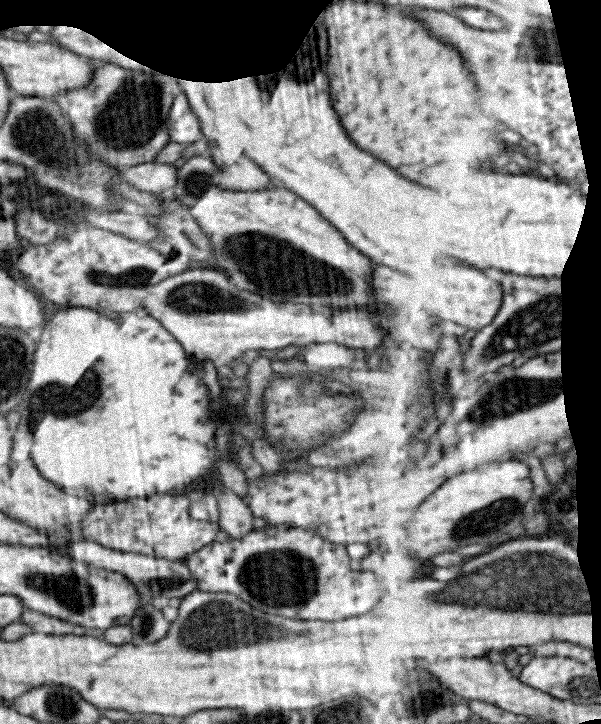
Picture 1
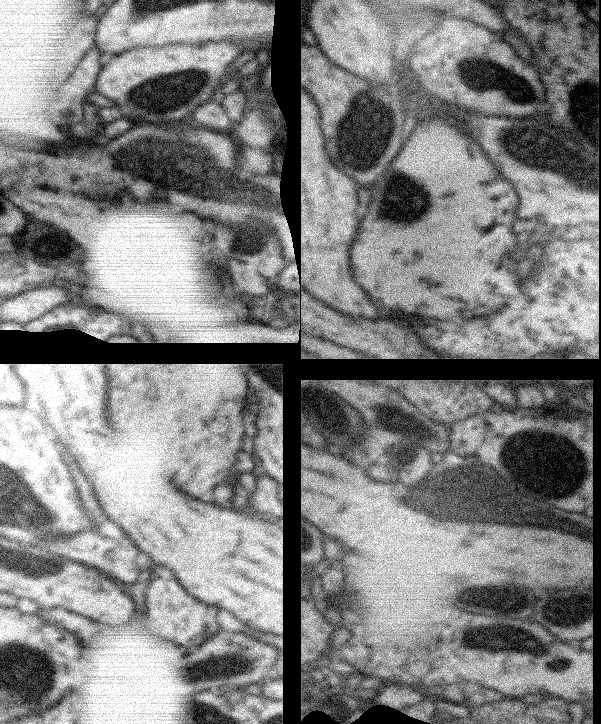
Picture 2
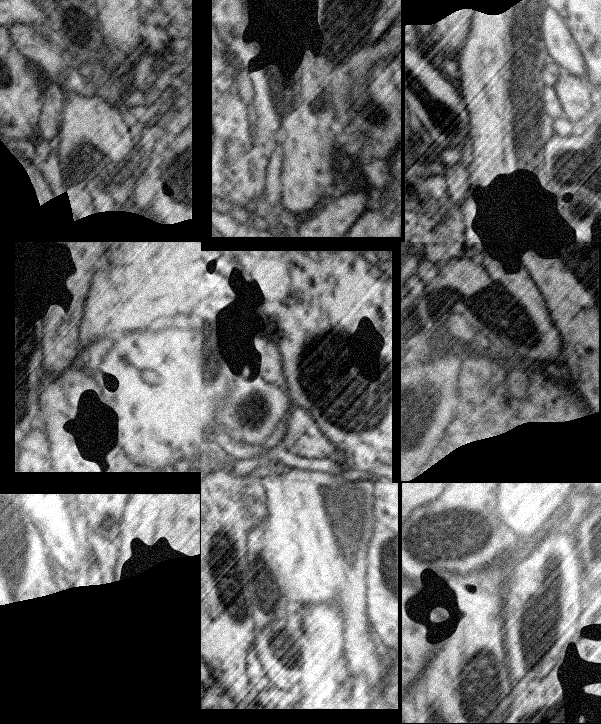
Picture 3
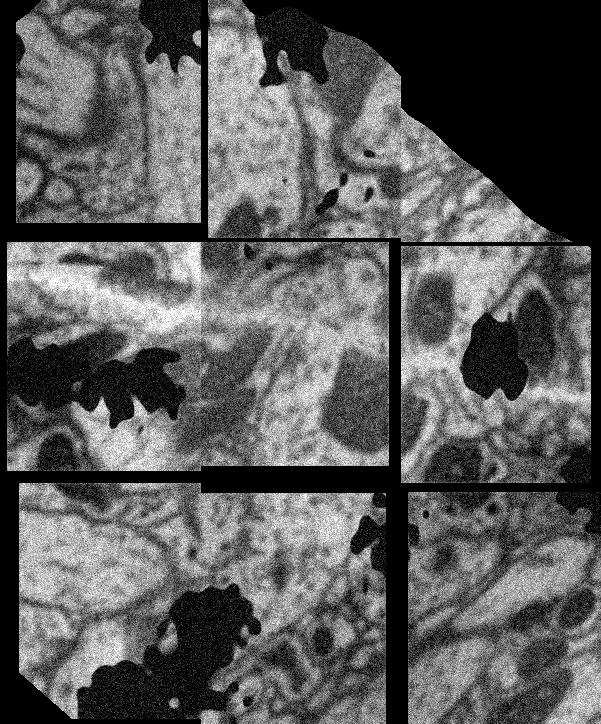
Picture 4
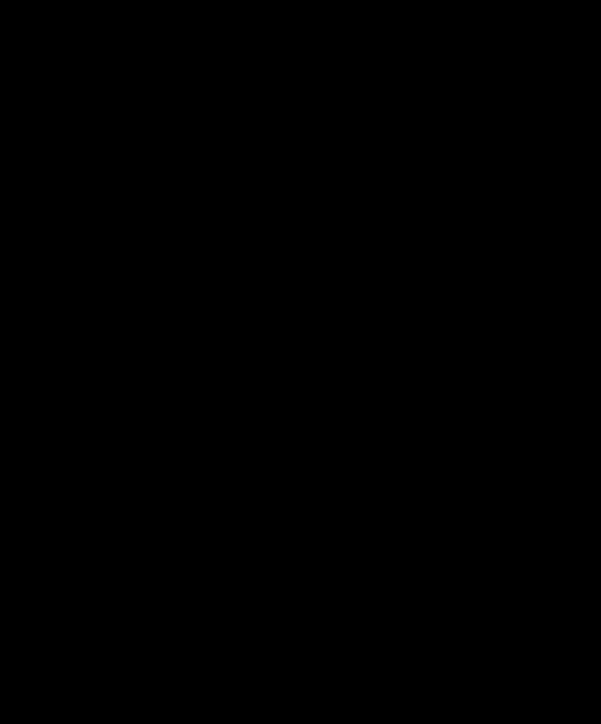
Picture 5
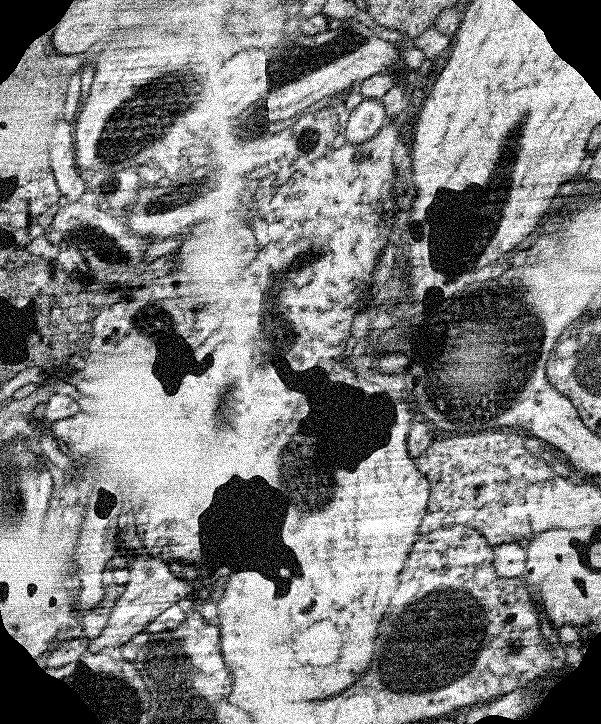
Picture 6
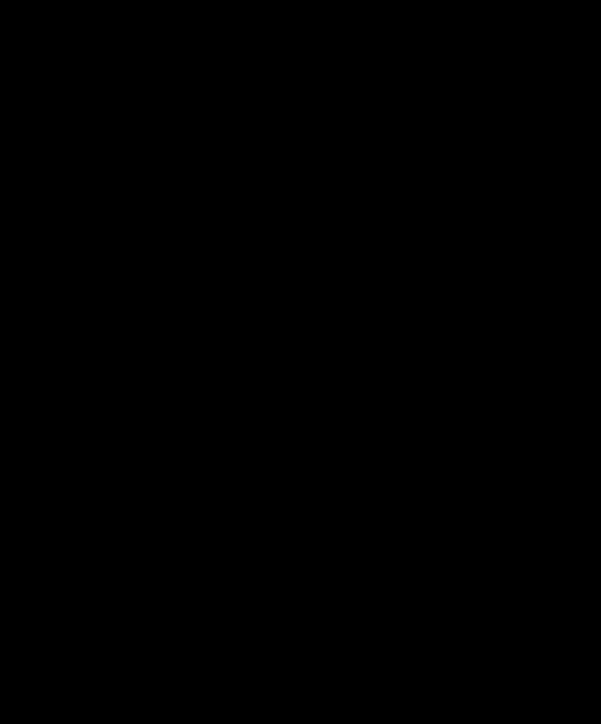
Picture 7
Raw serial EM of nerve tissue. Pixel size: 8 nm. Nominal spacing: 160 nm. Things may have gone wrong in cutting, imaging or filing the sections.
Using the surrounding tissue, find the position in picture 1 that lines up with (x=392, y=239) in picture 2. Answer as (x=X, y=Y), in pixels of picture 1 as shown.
(x=70, y=424)

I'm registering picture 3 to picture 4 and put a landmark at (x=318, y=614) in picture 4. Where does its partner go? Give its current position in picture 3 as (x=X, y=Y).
(x=23, y=445)

